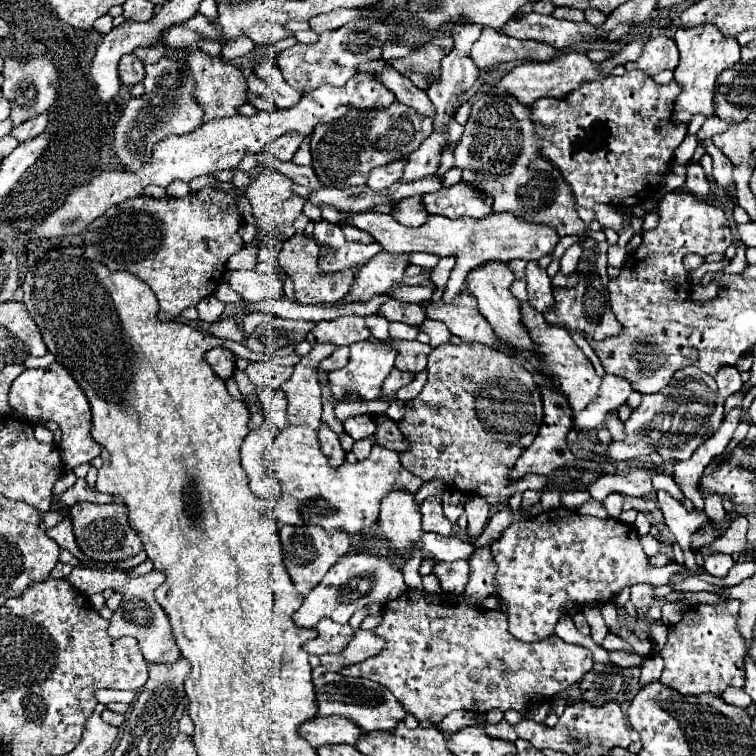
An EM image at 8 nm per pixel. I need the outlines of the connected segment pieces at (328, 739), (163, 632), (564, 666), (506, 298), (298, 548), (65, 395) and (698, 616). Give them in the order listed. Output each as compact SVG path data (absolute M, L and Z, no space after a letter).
M330 715L330 717L314 717L298 727L298 733L302 739L306 739L314 749L322 745L332 745L332 743L348 743L354 745L362 731L358 725L352 725L350 719Z
M72 569L68 579L84 595L88 595L88 587L112 587L114 591L122 593L120 609L110 619L110 627L108 627L110 637L118 639L122 635L130 635L130 637L138 639L138 647L140 647L144 659L154 665L168 665L168 663L176 663L180 659L180 649L174 643L170 621L168 621L164 609L154 599L154 589L164 581L164 573L150 571L148 575L128 577L128 573L120 573L120 571L104 573L104 571L94 571L94 569Z
M402 593L398 599L384 605L382 621L374 629L374 633L386 641L386 647L378 655L360 663L360 675L386 685L392 695L404 705L404 709L418 721L440 723L444 715L456 709L476 713L486 713L488 709L524 711L578 683L594 665L592 653L584 647L570 645L558 635L550 635L546 637L546 641L538 643L522 643L514 635L510 635L506 627L506 615L502 611L482 609L478 605L466 603L460 597L450 597L444 593Z
M490 261L484 267L472 269L466 277L468 281L468 289L474 293L474 297L478 299L478 309L480 313L486 317L486 321L492 325L494 333L512 349L522 349L522 351L534 351L536 343L528 337L528 331L522 323L522 301L518 301L512 291L510 285L514 281L514 275L510 273L506 263L498 263L498 261Z
M284 525L280 529L282 537L282 551L284 551L284 565L292 577L292 583L300 595L308 595L312 587L318 585L318 581L328 573L328 569L340 561L344 555L350 553L350 537L346 533L328 535L322 533L318 527L294 527Z
M54 363L46 369L26 369L20 377L14 379L8 393L10 407L30 421L56 421L62 431L62 461L66 469L74 469L82 463L90 463L100 455L102 445L92 441L92 411L88 399L72 375L60 365Z
M727 600L714 605L696 605L684 613L682 621L672 625L666 647L660 651L666 665L660 681L682 695L722 695L726 687L744 687L746 671L746 639L738 633L738 613L732 613L731 604L739 601Z

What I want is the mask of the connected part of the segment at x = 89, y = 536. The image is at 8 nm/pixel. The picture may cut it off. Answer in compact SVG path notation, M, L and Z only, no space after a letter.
M76 503L70 509L72 527L76 543L88 559L94 561L124 561L142 551L140 535L128 525L128 509L124 503L112 505L94 505L94 503Z

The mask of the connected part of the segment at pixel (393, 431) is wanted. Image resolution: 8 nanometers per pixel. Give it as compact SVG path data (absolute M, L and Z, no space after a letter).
M374 415L374 423L376 423L374 443L394 451L406 451L406 439L402 437L400 429L388 415Z

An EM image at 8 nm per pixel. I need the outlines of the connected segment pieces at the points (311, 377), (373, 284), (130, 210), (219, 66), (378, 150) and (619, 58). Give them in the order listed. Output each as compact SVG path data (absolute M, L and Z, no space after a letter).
M314 345L312 351L294 365L292 377L282 385L282 391L288 399L286 419L290 425L304 425L310 429L318 429L322 415L318 365L334 349L336 345Z
M386 251L378 253L356 271L350 283L350 291L338 303L348 305L356 301L370 301L376 295L388 293L396 281L402 281L404 267L408 263L410 263L408 255L402 257Z
M206 187L202 191L190 193L190 197L180 199L152 199L152 197L138 197L138 199L126 199L120 205L110 207L102 217L98 217L92 225L84 231L84 255L86 259L100 261L108 269L116 271L128 271L150 285L156 299L160 301L158 317L164 321L172 321L180 315L182 309L194 307L200 299L212 295L216 287L222 283L226 261L230 255L238 253L238 249L244 247L244 241L236 233L242 225L242 215L236 207L236 199L242 195L240 189L234 189L232 193L224 193L212 187Z
M192 51L188 57L188 67L190 67L192 79L194 79L194 99L204 111L202 123L206 123L210 119L218 119L218 117L238 115L238 107L246 101L248 85L246 85L244 75L236 67L226 65L220 59L206 55L204 51Z
M394 101L386 109L352 109L352 115L316 125L310 139L312 167L324 185L364 185L372 169L400 161L414 153L432 129L432 117L420 117L414 109L406 109L400 101Z
M634 37L630 43L622 45L620 51L616 51L610 59L604 59L600 63L590 61L580 51L562 53L560 57L556 57L554 61L548 61L548 63L522 63L522 65L514 67L510 73L506 73L502 77L502 81L498 83L494 93L514 93L514 97L518 97L526 105L532 105L534 101L538 101L542 97L556 97L558 99L558 97L564 97L566 93L578 89L586 81L594 81L594 79L606 77L616 65L624 65L628 61L638 59L642 55L642 51L644 51L644 39L642 37Z

